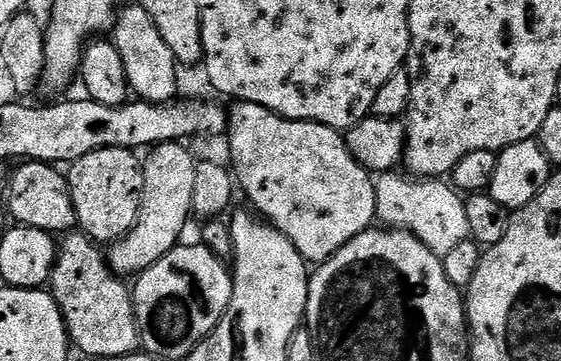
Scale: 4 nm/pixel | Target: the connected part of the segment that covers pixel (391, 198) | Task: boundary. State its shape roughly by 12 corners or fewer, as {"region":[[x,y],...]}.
{"region":[[380,173],[376,217],[441,257],[469,238],[451,182]]}

